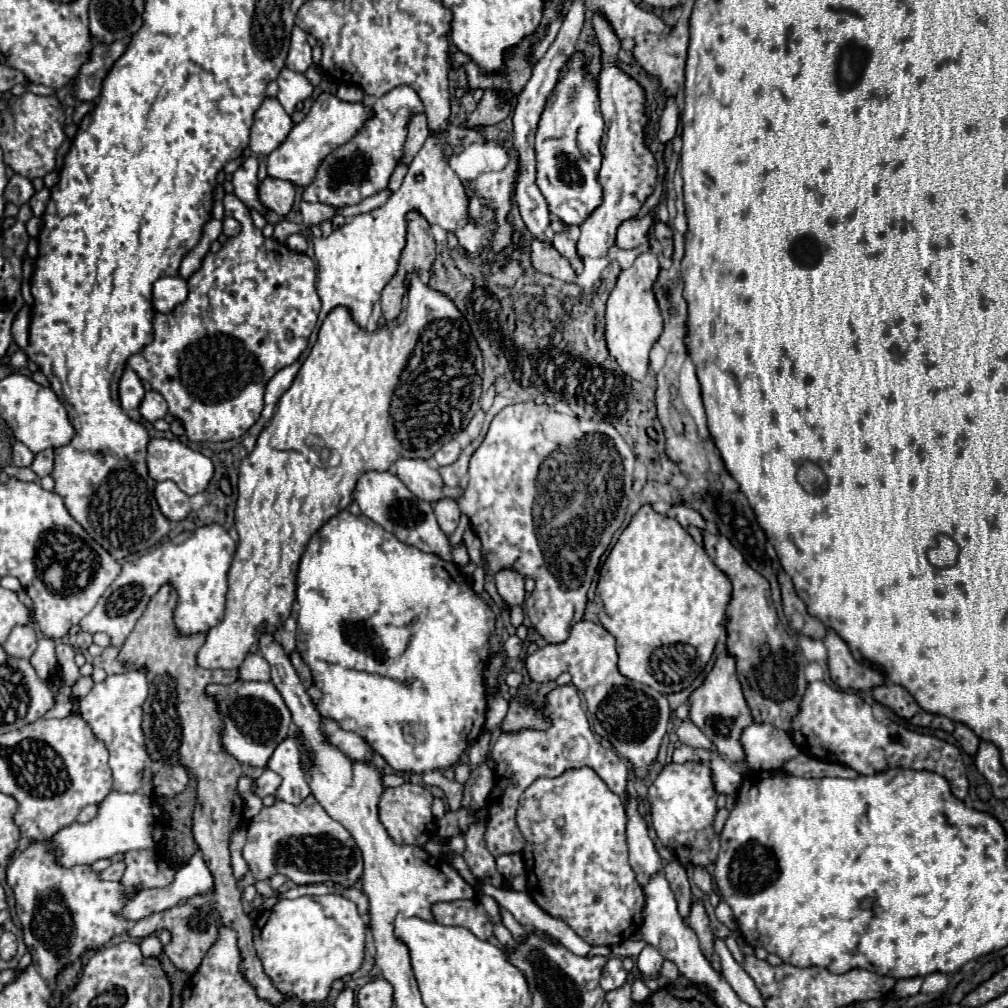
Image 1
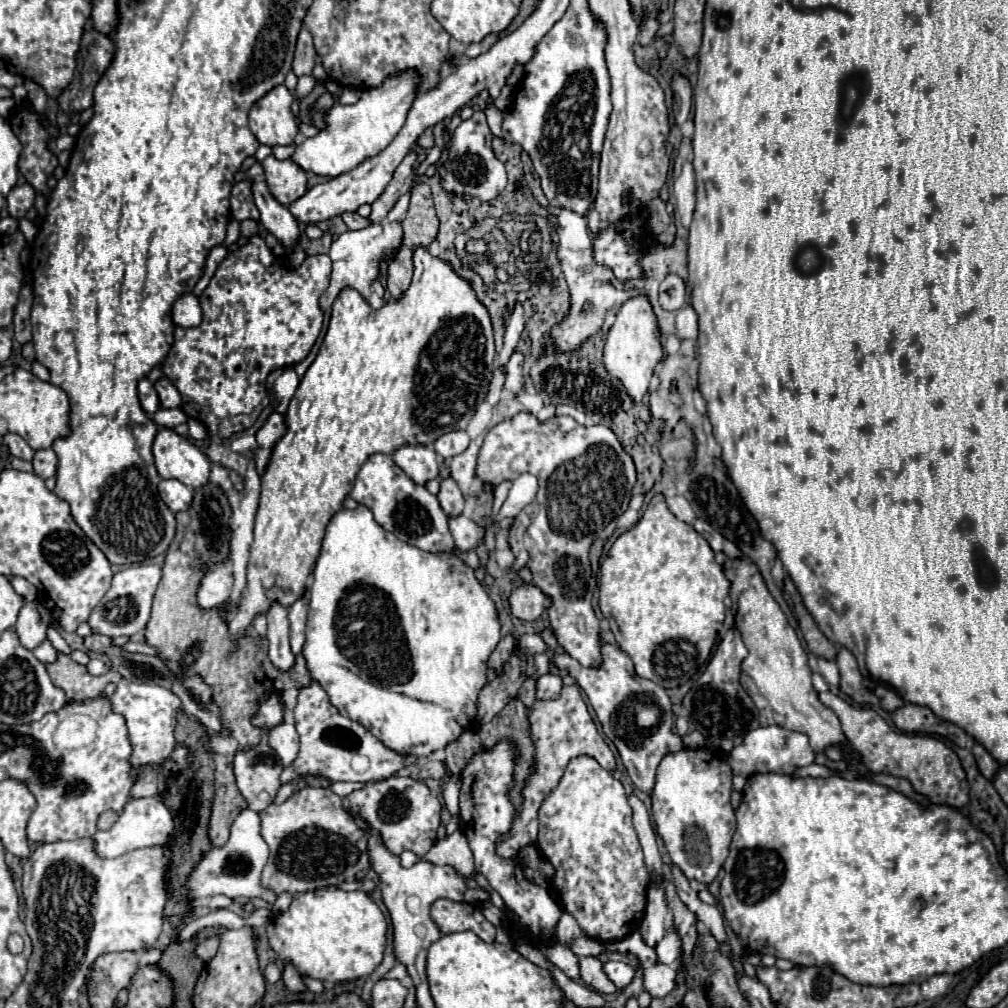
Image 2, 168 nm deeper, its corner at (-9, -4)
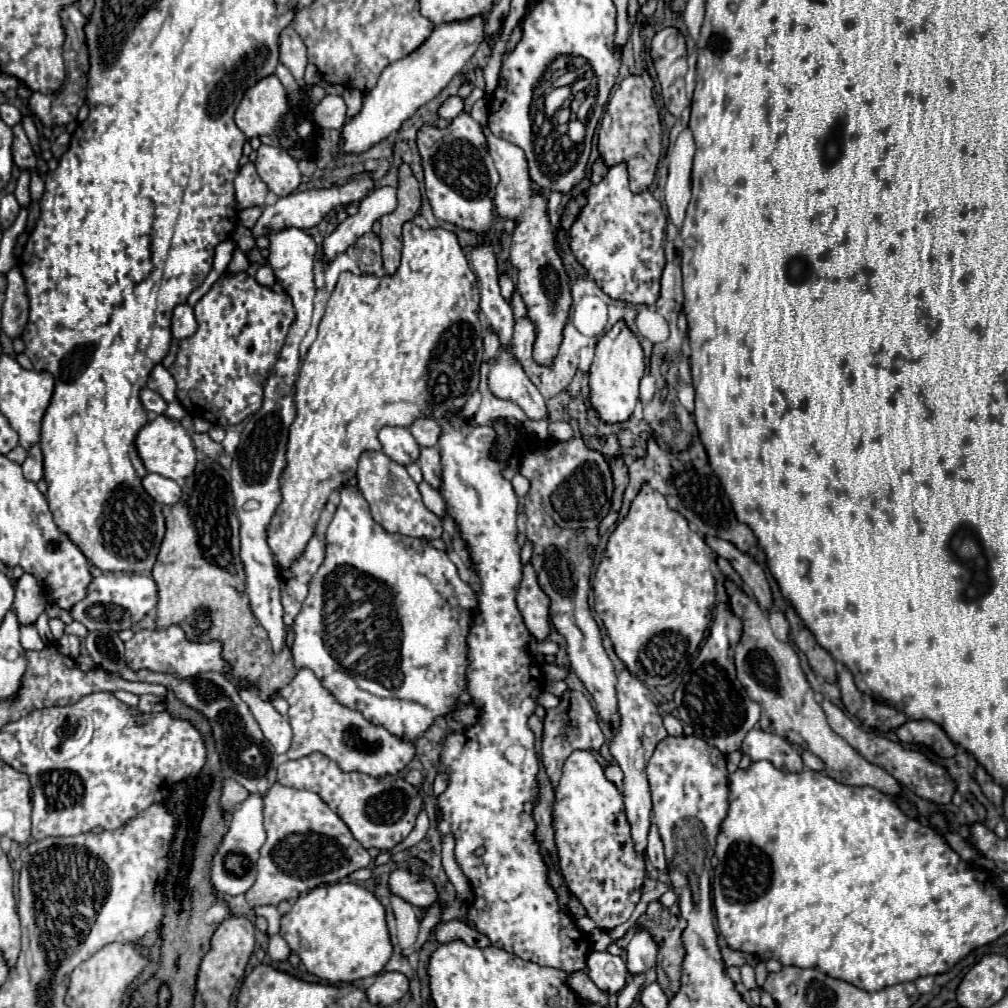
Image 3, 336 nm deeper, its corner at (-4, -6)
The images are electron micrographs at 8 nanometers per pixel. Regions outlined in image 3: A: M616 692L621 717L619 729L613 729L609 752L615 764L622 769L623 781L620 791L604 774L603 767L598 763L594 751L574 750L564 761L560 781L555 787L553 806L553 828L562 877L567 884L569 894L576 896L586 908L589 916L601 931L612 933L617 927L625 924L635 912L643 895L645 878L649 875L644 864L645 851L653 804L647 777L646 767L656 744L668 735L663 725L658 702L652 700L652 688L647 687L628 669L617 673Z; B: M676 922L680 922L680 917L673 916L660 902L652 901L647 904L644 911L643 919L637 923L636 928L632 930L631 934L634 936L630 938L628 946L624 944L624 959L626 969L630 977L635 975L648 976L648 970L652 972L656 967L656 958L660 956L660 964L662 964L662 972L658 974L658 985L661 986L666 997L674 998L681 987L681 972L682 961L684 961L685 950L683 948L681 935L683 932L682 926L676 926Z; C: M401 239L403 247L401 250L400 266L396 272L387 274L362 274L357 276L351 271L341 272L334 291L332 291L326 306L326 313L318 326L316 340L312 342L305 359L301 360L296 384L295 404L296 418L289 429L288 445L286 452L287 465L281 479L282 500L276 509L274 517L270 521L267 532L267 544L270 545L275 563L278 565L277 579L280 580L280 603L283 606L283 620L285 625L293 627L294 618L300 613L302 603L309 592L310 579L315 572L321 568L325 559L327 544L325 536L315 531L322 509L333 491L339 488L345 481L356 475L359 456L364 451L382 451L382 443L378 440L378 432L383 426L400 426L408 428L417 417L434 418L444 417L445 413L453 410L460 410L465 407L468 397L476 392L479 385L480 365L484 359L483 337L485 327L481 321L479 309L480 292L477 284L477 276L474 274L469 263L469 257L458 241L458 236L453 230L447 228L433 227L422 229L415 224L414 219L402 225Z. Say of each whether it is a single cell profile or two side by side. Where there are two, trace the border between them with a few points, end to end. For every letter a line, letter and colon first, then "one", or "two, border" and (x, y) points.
A: two, border (621, 791), (623, 811), (632, 847), (644, 859)
B: two, border (636, 928), (644, 928), (649, 933), (656, 944), (658, 955)
C: two, border (314, 530), (305, 544), (305, 548), (286, 567), (278, 567)

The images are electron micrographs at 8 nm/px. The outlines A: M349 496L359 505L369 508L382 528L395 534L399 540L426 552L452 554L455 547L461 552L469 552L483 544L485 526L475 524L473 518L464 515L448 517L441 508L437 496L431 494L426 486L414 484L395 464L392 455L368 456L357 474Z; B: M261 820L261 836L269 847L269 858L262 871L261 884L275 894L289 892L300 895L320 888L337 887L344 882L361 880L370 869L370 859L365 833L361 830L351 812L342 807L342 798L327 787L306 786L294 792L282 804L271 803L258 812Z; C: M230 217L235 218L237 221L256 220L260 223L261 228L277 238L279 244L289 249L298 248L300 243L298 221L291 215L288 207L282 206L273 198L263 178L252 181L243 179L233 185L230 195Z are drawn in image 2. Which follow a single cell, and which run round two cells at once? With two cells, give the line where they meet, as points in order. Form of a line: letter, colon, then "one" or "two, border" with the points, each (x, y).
A: two, border (449, 517), (448, 527), (456, 546)
B: one
C: two, border (252, 181), (250, 189), (253, 203), (259, 213), (259, 221)

